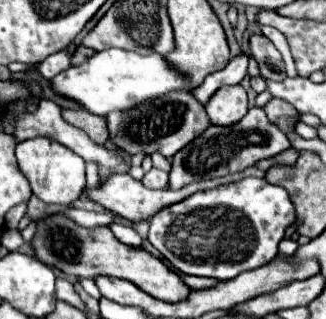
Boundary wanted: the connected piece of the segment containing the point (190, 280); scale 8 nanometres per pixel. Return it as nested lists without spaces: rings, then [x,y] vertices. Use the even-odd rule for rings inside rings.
[[[183,276],[183,282],[191,288],[191,290],[203,290],[203,288],[213,288],[215,284],[219,284],[219,280],[215,278],[203,276]]]

